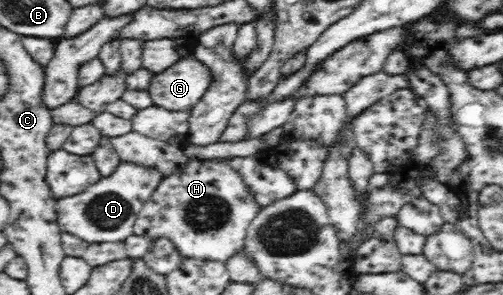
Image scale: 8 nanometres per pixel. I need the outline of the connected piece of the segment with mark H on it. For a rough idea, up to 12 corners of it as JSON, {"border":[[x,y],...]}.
{"border":[[226,160],[162,178],[133,234],[227,261],[260,212]]}

